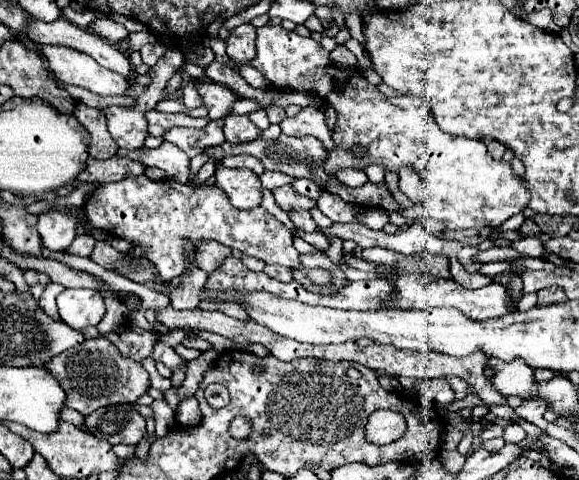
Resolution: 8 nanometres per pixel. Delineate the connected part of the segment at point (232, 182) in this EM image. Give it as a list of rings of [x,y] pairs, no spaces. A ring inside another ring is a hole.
[[[216,167],[216,185],[228,195],[230,205],[236,209],[254,209],[260,205],[260,179],[250,169]]]

